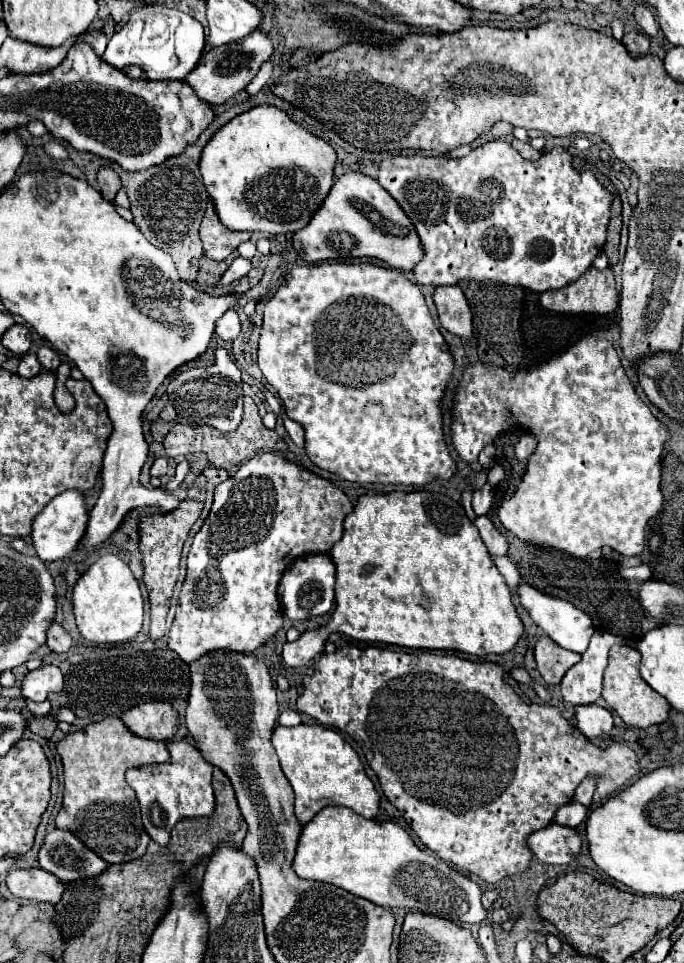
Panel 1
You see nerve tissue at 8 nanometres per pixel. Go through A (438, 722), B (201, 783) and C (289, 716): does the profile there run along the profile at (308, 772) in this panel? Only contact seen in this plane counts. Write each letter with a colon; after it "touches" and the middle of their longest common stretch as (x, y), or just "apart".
A: touches (329, 727)
B: apart
C: touches (288, 726)

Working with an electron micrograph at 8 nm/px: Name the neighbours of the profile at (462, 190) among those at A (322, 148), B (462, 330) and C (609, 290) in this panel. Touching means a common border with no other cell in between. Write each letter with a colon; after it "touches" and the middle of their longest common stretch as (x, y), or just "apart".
A: apart
B: touches (447, 285)
C: touches (569, 283)

